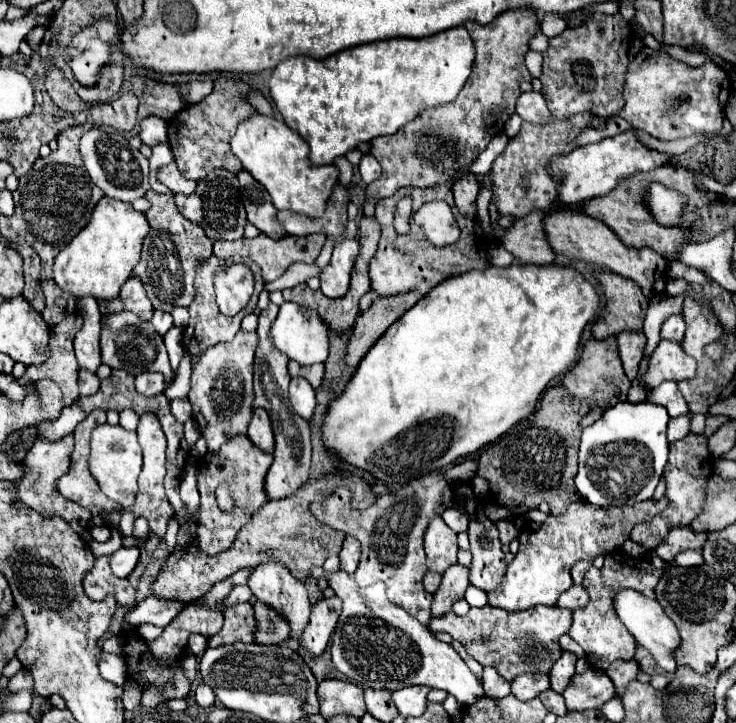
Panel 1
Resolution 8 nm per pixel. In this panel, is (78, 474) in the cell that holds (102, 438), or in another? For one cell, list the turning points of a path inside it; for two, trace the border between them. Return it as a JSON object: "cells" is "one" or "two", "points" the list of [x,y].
{"cells":"two","points":[[106,423],[97,427],[92,432],[89,469],[100,490],[110,500],[120,504],[123,509]]}

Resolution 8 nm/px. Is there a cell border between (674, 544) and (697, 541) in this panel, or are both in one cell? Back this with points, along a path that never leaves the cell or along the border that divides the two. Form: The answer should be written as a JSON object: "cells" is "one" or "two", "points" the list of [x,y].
{"cells":"one","points":[[686,542]]}

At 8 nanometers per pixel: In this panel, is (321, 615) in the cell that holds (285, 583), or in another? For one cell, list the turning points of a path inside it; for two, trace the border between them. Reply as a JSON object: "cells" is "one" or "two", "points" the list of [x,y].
{"cells":"two","points":[[301,645],[304,630],[306,629],[306,626],[309,622],[311,606]]}

